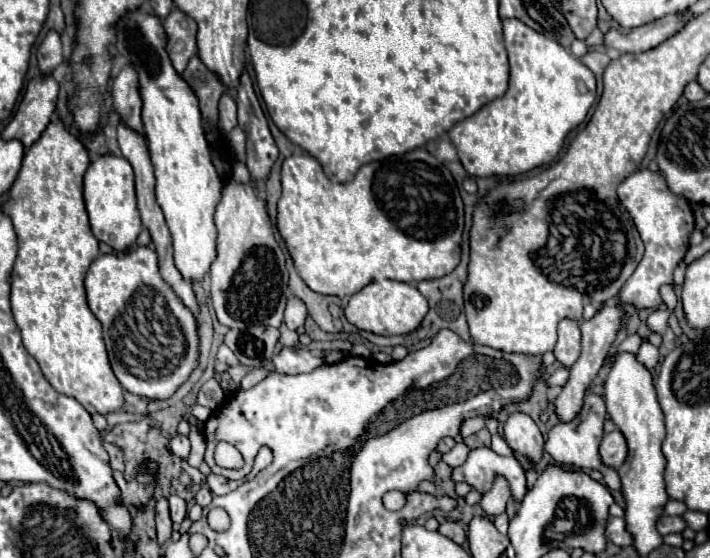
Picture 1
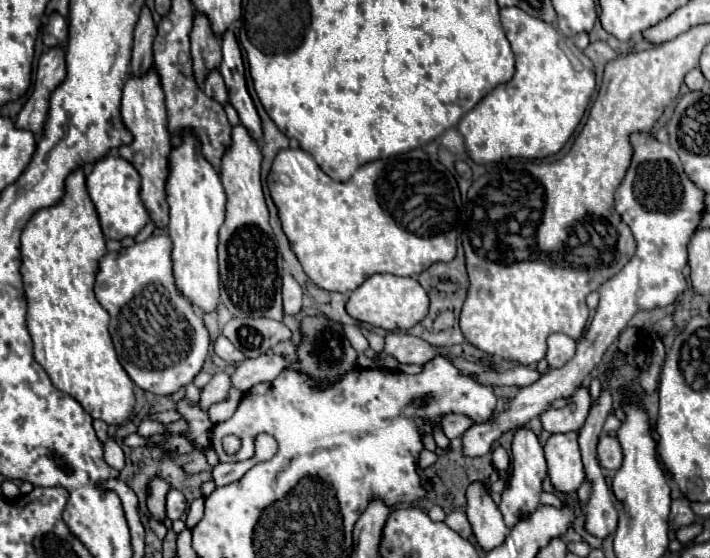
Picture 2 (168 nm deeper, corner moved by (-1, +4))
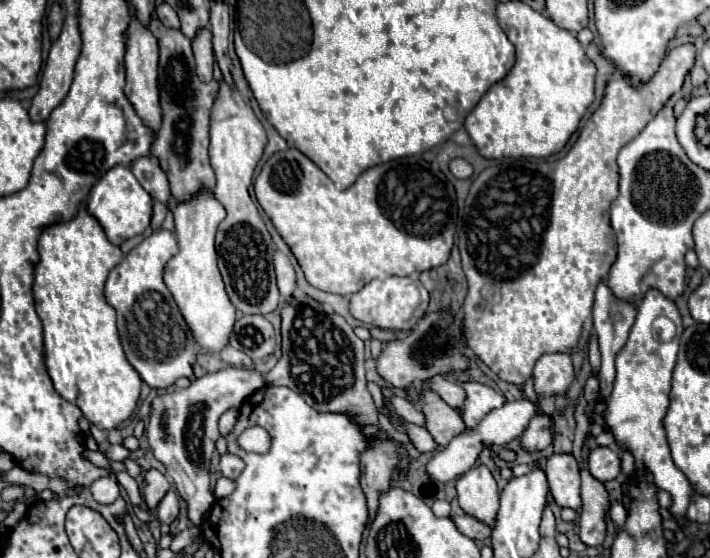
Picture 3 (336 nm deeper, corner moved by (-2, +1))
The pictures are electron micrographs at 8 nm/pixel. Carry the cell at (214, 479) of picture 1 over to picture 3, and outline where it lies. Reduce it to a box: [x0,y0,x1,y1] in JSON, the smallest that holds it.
[221,454,245,478]

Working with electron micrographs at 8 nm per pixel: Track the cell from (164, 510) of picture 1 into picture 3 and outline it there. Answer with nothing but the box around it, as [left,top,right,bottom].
[143,470,171,510]

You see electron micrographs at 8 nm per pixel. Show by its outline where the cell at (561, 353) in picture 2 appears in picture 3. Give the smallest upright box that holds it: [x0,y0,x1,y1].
[533,354,573,398]

